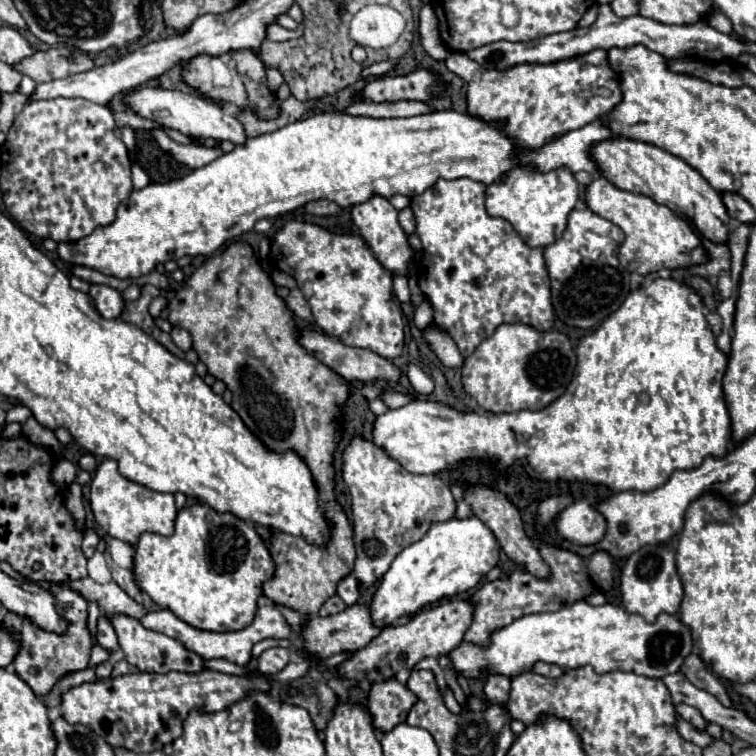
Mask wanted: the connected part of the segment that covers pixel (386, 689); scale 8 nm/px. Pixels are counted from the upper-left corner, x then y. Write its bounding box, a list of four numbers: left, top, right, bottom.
[366,679,416,733]

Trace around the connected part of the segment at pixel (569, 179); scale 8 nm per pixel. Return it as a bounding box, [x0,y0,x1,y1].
[486,163,578,247]

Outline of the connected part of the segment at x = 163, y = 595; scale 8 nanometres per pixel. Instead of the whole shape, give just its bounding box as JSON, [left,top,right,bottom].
[134,503,274,631]

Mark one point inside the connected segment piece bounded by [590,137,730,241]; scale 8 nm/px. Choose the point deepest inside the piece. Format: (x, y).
(643, 168)

